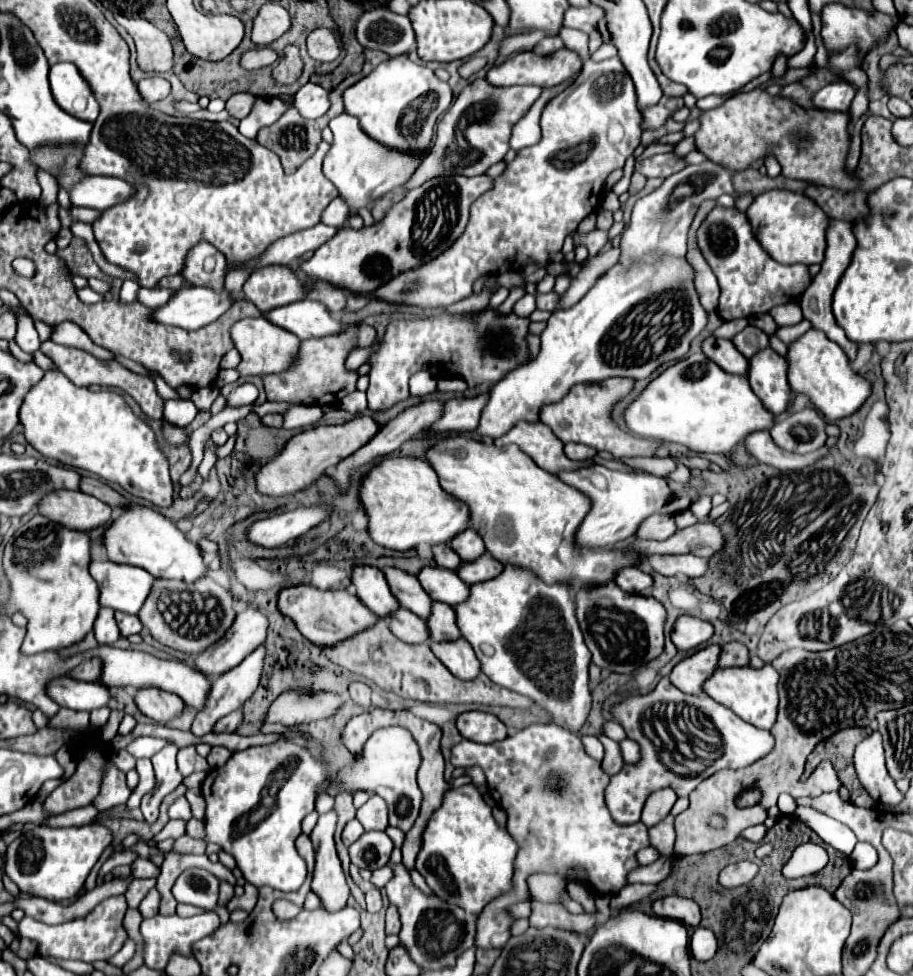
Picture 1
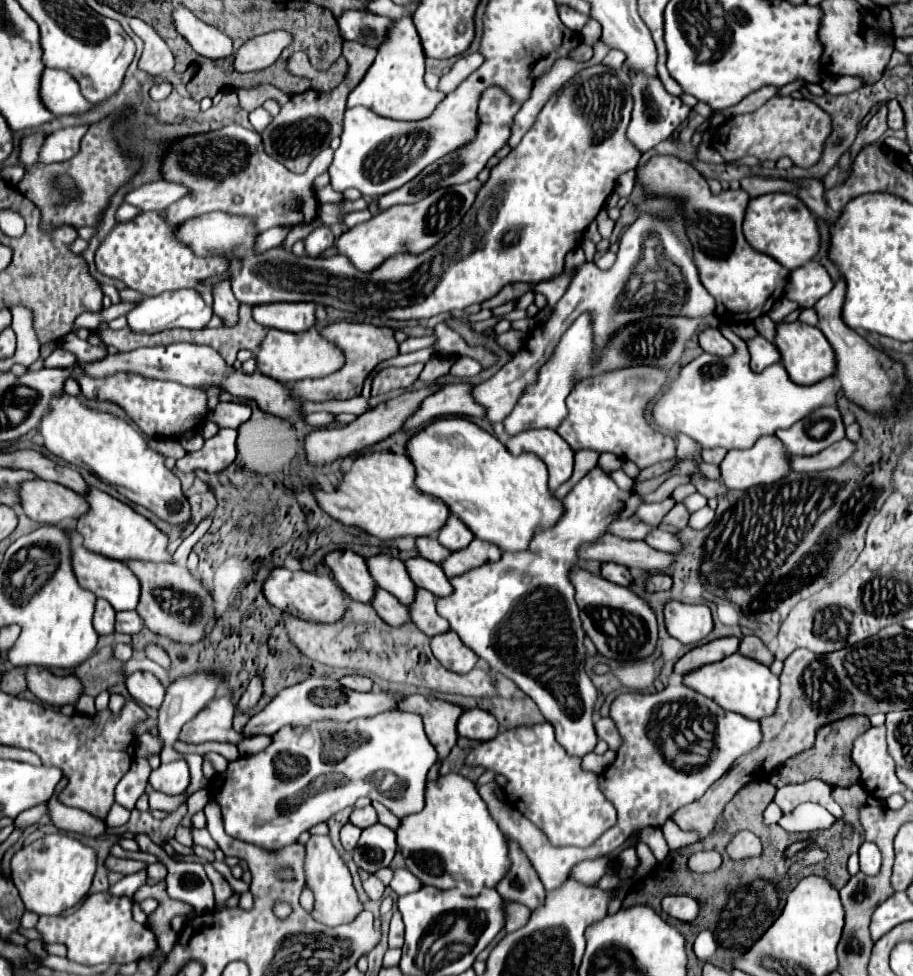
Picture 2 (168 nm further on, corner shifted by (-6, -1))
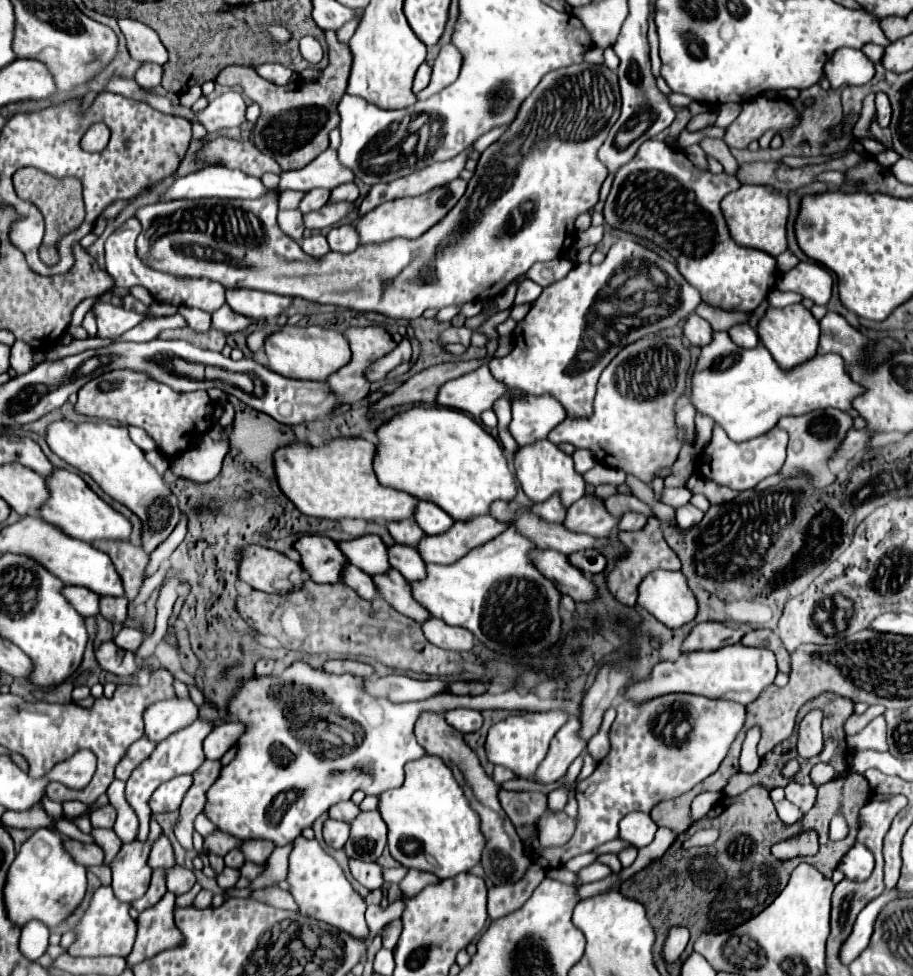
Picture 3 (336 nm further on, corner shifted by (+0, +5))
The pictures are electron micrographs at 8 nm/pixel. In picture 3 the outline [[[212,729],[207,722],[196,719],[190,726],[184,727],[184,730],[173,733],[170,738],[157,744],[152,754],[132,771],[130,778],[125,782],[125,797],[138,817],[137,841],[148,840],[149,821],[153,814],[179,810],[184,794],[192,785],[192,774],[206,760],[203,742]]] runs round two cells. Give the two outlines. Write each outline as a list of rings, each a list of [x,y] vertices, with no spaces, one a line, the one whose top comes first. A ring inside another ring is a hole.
[[[196,719],[190,726],[184,727],[184,730],[173,733],[170,735],[170,738],[164,739],[164,741],[157,744],[152,754],[146,757],[132,771],[130,778],[125,782],[125,797],[127,803],[134,809],[134,813],[138,817],[137,841],[146,842],[148,840],[150,833],[149,821],[153,816],[149,801],[154,791],[162,783],[167,783],[173,777],[178,777],[178,775],[190,774],[192,776],[194,771],[206,760],[203,751],[203,742],[212,729],[213,727],[207,722]]]
[[[190,774],[178,775],[167,783],[162,783],[152,795],[149,804],[153,814],[169,813],[179,810],[184,794],[192,785]]]

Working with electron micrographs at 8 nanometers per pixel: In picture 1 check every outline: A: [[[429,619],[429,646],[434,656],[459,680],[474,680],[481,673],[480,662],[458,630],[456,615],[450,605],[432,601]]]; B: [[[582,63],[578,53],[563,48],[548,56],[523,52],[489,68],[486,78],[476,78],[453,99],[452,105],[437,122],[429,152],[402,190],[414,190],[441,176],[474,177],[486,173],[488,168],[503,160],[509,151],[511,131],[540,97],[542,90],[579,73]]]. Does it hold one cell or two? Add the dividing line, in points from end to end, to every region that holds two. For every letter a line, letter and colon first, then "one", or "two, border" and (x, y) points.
A: two, border (460, 637), (444, 640), (429, 643)
B: two, border (486, 78), (487, 81), (498, 86), (532, 84), (543, 88)

